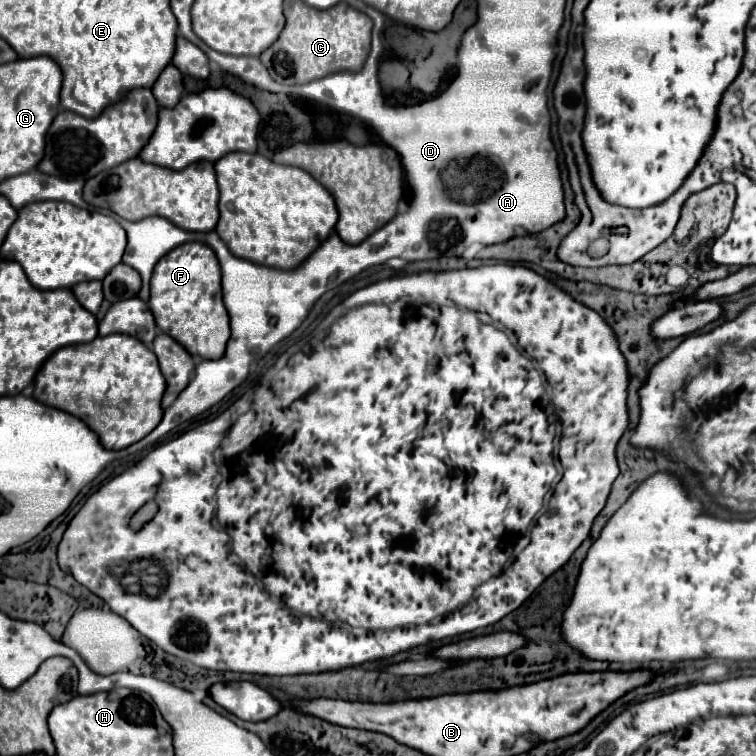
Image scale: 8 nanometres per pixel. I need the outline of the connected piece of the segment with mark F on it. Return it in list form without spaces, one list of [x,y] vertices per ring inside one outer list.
[[[199,242],[181,244],[163,256],[151,276],[149,308],[157,328],[179,342],[191,356],[217,360],[229,340],[229,314],[221,298],[221,270],[209,246]]]

